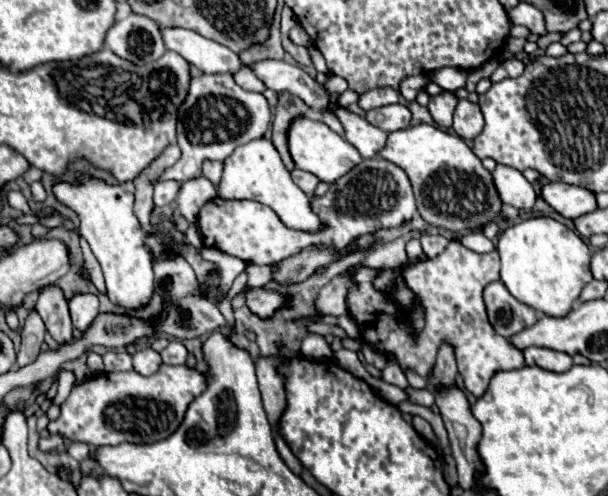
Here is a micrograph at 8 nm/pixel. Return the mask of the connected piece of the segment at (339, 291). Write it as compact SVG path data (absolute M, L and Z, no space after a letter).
M346 274L336 276L328 286L324 286L316 296L316 310L320 314L328 316L342 316L346 314L346 290L350 286L350 280Z

